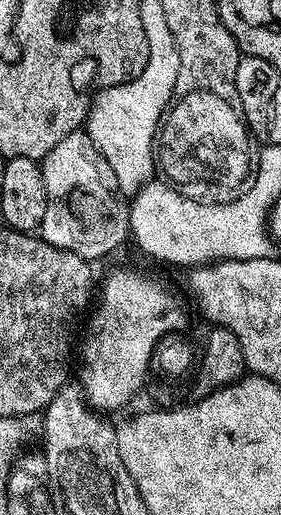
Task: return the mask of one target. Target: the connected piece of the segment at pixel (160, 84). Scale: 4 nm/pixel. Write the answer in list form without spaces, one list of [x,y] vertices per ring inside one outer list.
[[[155,30],[149,36],[149,60],[147,69],[139,73],[126,83],[117,81],[112,85],[105,85],[101,92],[92,96],[89,105],[89,117],[87,120],[87,134],[90,144],[95,148],[96,154],[102,160],[109,155],[117,159],[117,163],[155,163],[155,140],[161,126],[162,118],[169,106],[169,98],[173,96],[173,90],[178,85],[179,53],[177,47],[171,42],[164,30]]]

